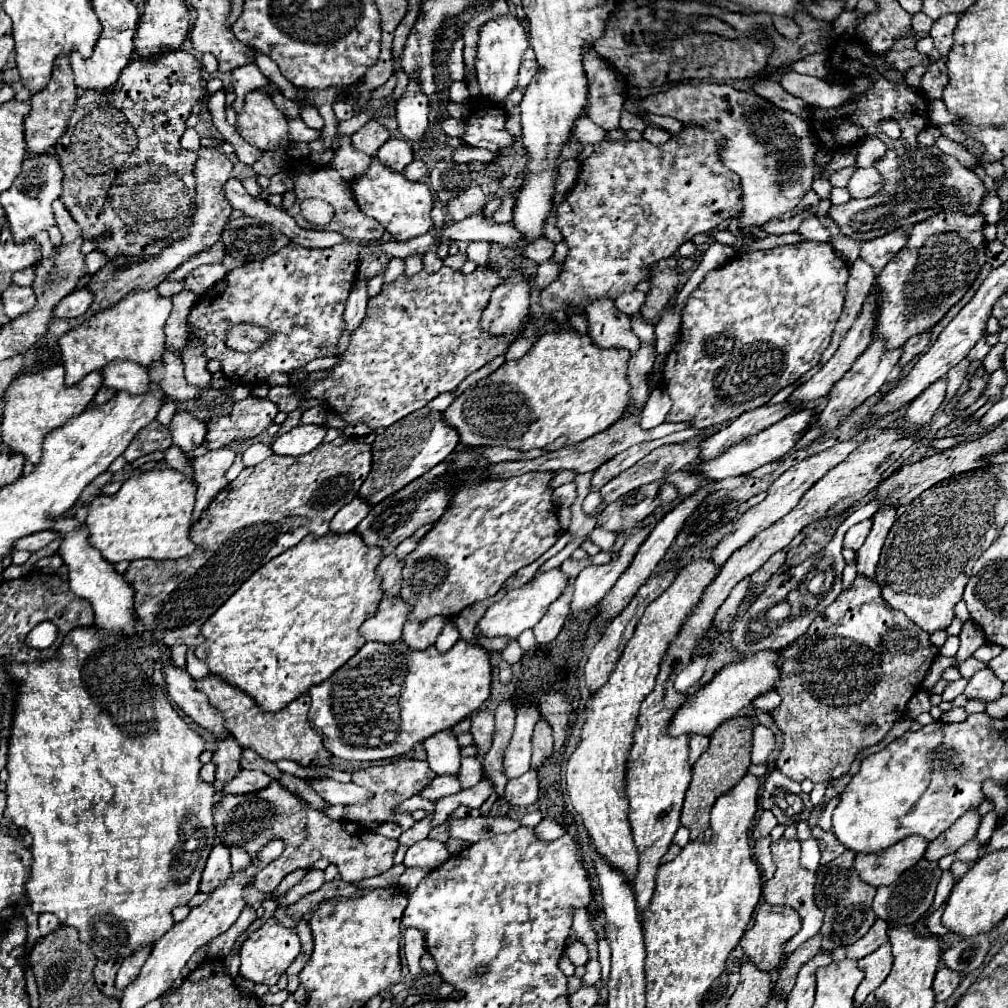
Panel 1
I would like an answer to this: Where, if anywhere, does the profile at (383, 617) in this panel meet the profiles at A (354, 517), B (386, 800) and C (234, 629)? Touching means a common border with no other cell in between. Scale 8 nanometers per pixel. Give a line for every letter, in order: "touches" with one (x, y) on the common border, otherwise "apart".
A: apart
B: apart
C: touches (365, 620)

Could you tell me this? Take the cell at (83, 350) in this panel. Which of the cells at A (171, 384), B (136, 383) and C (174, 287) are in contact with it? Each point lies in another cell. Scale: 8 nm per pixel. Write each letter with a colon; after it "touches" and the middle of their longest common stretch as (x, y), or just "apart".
A: touches (158, 361)
B: touches (126, 360)
C: touches (161, 294)

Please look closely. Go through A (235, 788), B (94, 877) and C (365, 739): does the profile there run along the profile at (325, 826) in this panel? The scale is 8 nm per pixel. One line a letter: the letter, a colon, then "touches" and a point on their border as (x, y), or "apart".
A: touches (248, 792)
B: touches (213, 820)
C: apart

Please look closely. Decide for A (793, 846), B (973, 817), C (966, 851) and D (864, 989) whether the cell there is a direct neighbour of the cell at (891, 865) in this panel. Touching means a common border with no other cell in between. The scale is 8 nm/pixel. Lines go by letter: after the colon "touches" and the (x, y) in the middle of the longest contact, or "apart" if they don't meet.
A: apart
B: touches (925, 850)
C: apart
D: apart

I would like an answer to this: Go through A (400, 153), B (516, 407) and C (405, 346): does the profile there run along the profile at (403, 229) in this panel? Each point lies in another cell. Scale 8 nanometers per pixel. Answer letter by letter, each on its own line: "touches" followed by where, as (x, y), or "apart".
A: touches (387, 166)
B: apart
C: apart

